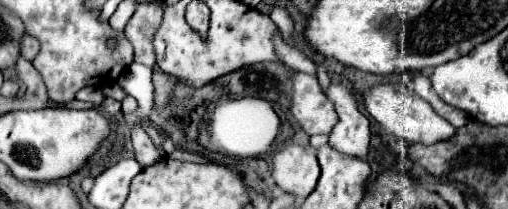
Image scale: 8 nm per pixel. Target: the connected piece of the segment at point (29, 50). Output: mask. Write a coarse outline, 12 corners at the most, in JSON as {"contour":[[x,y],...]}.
{"contour":[[22,38],[21,55],[32,62],[39,50],[38,40]]}

